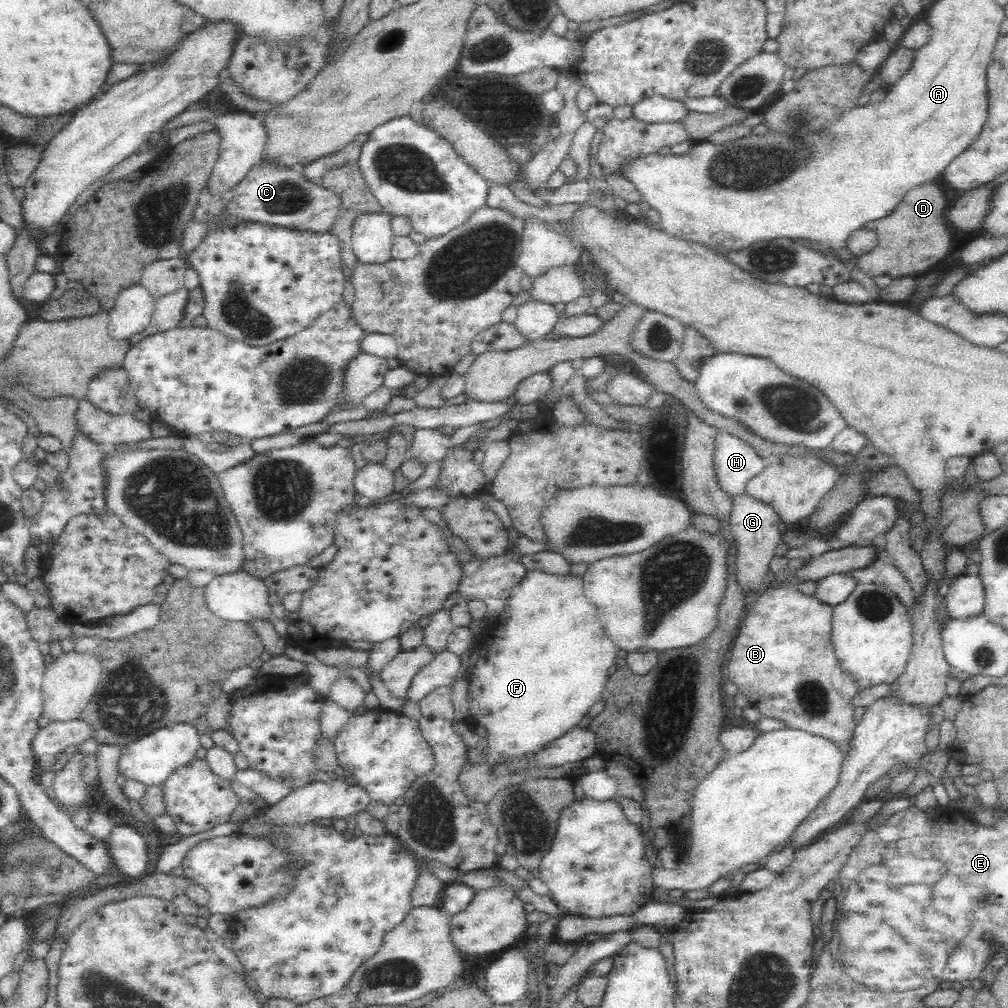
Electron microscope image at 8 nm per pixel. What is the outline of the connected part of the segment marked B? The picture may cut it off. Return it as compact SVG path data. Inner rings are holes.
M796 586L765 588L742 618L728 659L728 680L748 698L762 717L782 721L786 727L805 730L830 740L844 755L854 734L854 707L850 700L860 692L850 675L842 673L830 640L833 607L804 595Z

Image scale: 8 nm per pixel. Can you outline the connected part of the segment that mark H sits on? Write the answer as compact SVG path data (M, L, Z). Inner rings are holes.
M719 429L715 438L713 469L717 485L730 499L742 496L746 484L764 470L767 460L750 443Z

